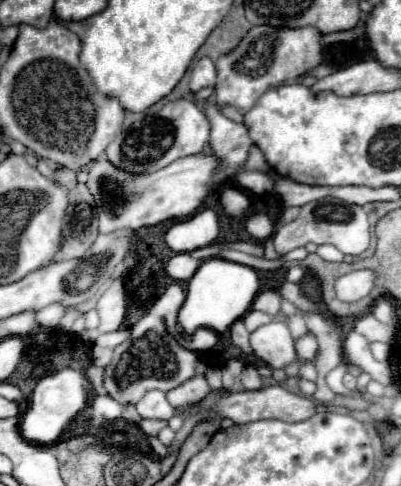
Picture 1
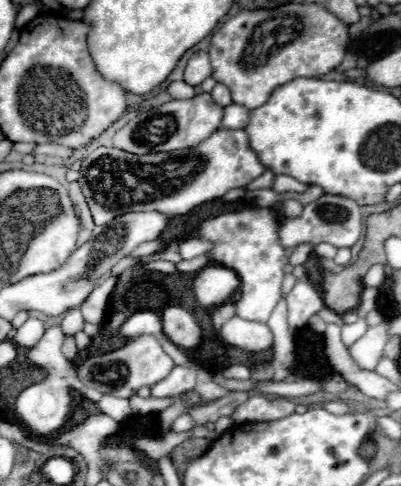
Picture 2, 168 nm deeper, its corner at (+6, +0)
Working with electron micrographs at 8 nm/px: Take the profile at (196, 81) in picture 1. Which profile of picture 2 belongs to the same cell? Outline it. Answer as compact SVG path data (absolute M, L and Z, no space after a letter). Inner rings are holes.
M198 51L188 59L188 65L184 69L184 81L188 85L200 85L206 77L212 75L212 65L206 51Z

